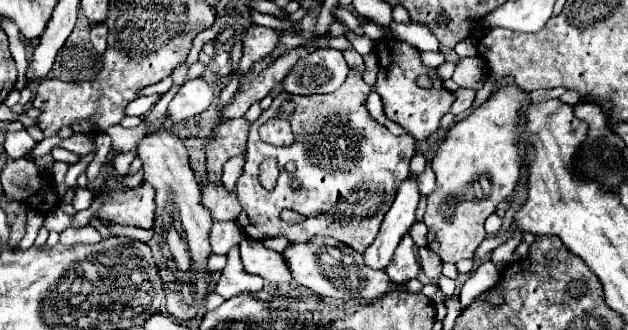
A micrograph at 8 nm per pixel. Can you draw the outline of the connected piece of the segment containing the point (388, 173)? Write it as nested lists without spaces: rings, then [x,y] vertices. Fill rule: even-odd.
[[[351,69],[347,81],[335,93],[309,97],[279,93],[273,99],[273,105],[251,125],[245,151],[247,163],[237,181],[237,197],[242,211],[236,220],[251,239],[263,241],[267,237],[285,235],[291,239],[291,243],[303,243],[315,235],[327,235],[359,253],[373,243],[399,185],[409,175],[415,139],[411,135],[391,135],[369,115],[365,107],[369,91],[371,87],[359,73],[355,73],[355,69]],[[285,101],[295,103],[295,111],[289,115],[295,141],[289,147],[273,147],[259,139],[257,129],[271,117],[281,117],[281,105]],[[267,157],[275,157],[281,169],[277,187],[273,191],[265,191],[257,179],[259,163]],[[291,179],[301,181],[299,191],[291,189]],[[283,209],[303,215],[303,221],[285,223],[279,217]],[[317,209],[325,211],[323,219],[309,219]]]

